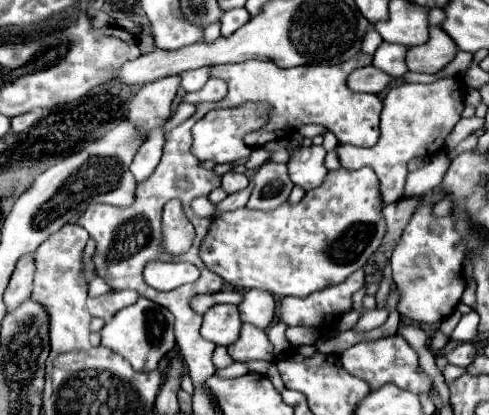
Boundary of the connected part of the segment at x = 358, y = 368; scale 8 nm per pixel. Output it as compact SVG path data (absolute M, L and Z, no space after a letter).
M399 334L389 336L389 338L381 338L377 342L359 342L359 344L351 346L351 348L347 348L341 354L341 362L343 362L343 368L349 374L367 380L371 390L377 390L379 386L391 382L391 384L399 386L401 390L409 390L409 392L415 392L415 394L425 394L433 386L431 376L427 376L419 368L417 352Z

